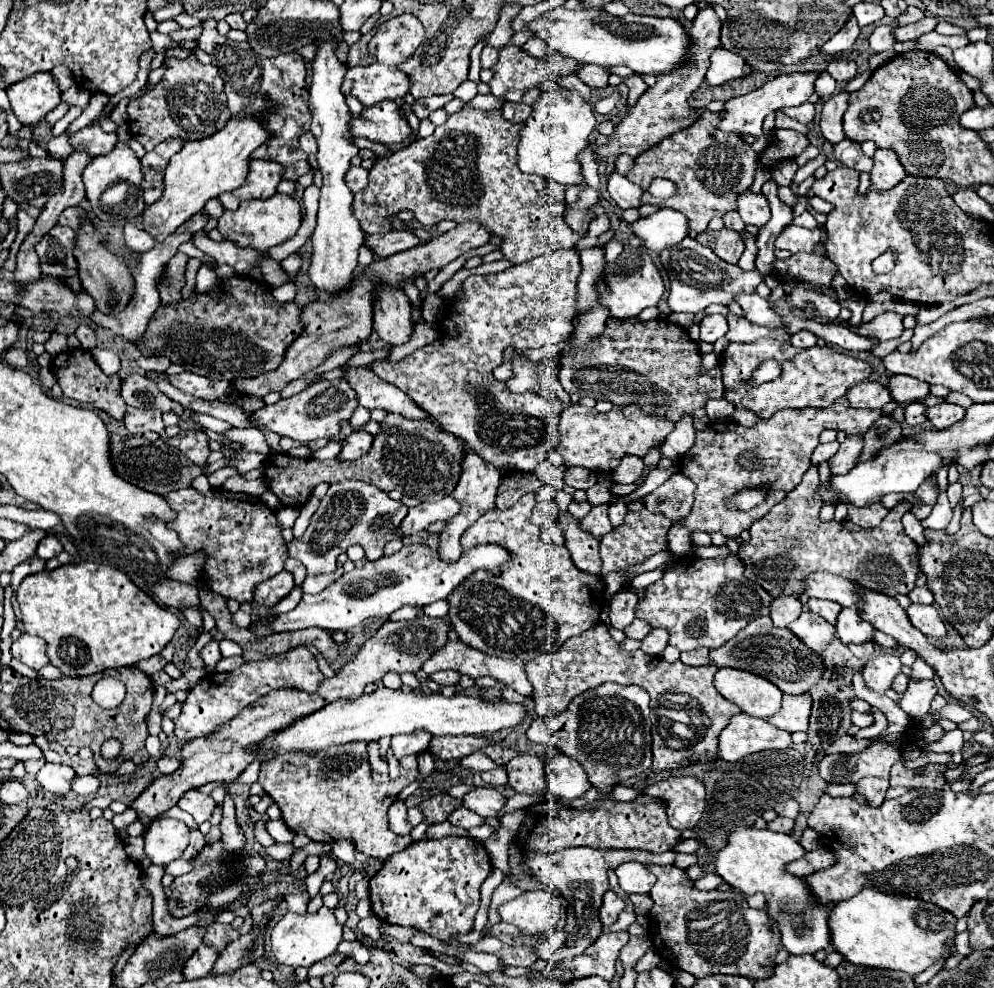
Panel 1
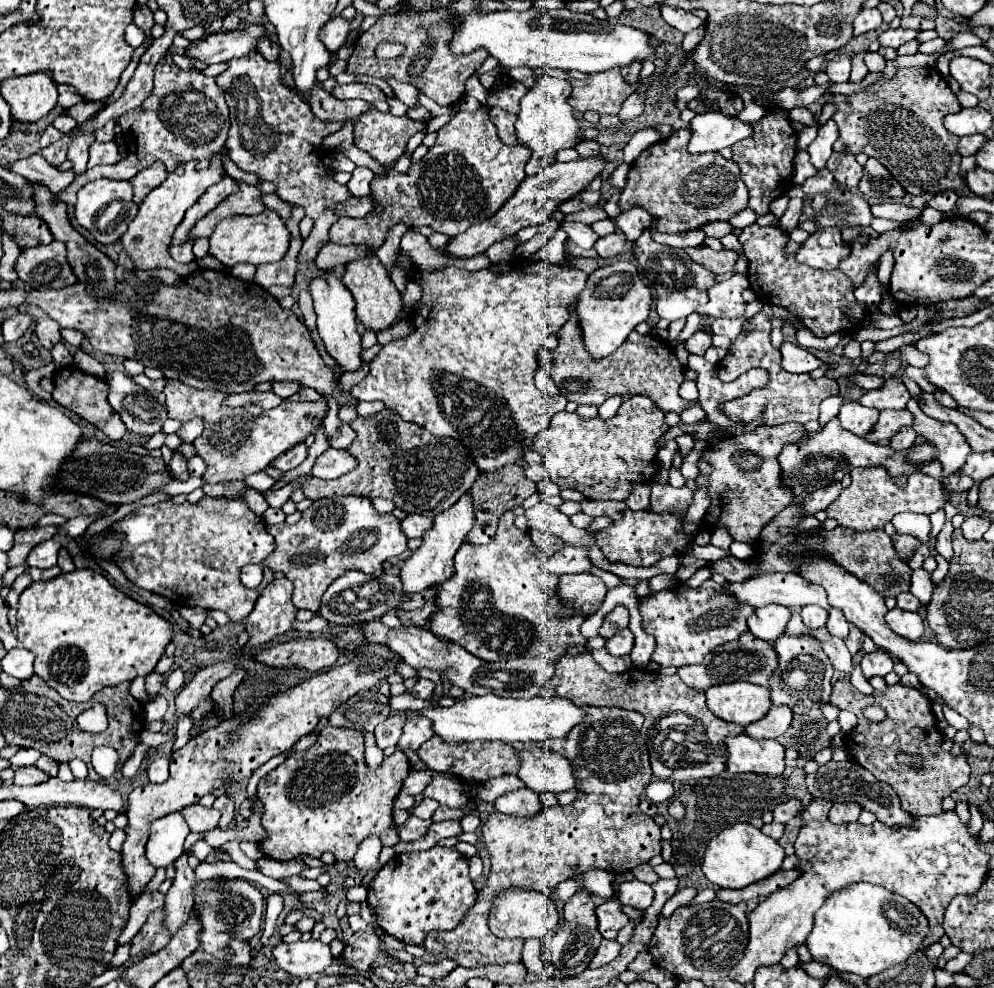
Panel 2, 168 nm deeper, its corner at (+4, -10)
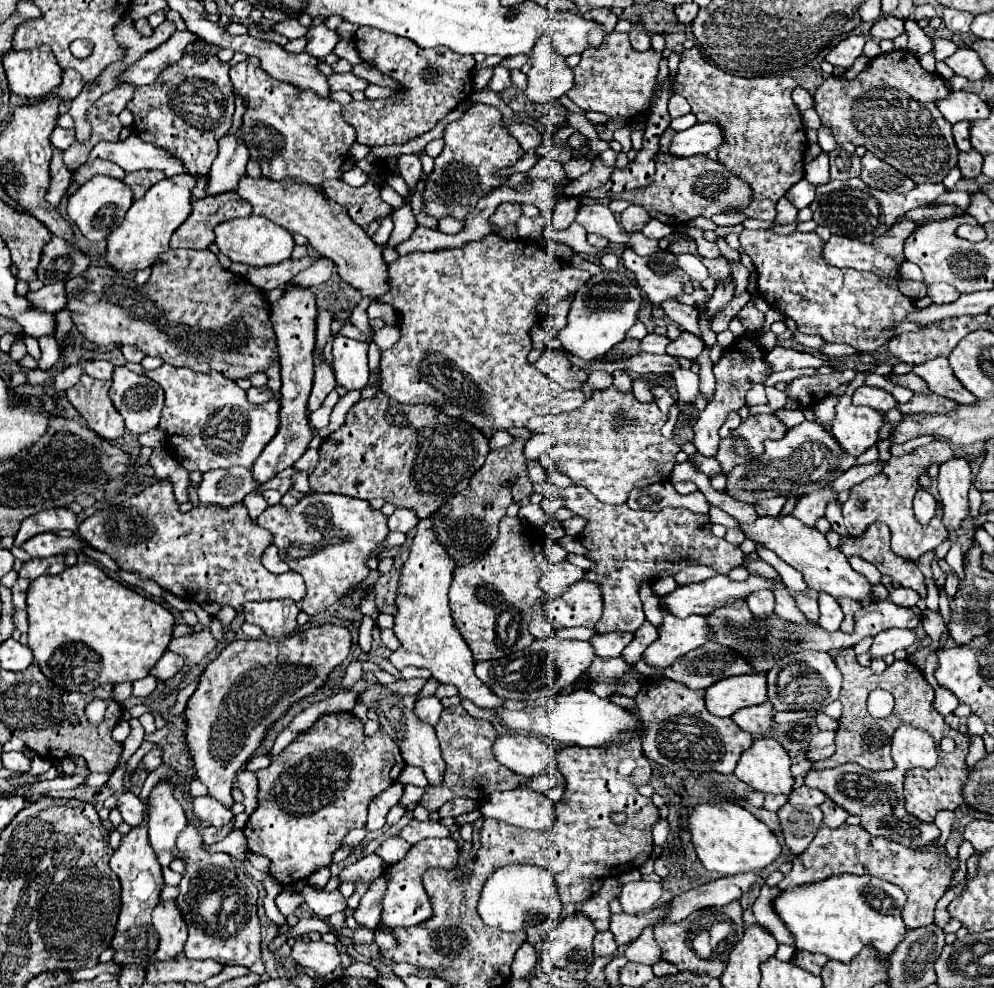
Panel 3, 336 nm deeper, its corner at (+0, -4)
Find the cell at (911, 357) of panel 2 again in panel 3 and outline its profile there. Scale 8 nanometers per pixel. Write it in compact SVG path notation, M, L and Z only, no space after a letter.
M936 357L936 359L922 363L918 367L916 375L920 375L934 393L948 397L948 399L956 401L958 405L972 405L976 401L976 397L970 391L966 391L962 385L958 385L958 379L954 377L946 357Z

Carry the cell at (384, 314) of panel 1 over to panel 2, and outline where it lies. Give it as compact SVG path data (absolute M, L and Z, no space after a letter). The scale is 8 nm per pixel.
M370 251L368 255L362 255L362 257L354 259L352 263L348 263L346 271L342 275L342 283L352 293L354 301L356 301L356 317L362 321L364 327L370 327L374 331L384 331L400 315L402 295L396 289L396 285L392 283L386 267L380 263L380 259L376 257L374 251Z

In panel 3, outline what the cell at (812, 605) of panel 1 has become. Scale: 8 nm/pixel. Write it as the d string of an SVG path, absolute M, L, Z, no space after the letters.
M796 595L796 605L810 621L818 621L818 601L816 601L816 597Z

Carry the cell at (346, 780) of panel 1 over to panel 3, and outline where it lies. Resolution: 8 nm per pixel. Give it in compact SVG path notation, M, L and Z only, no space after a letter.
M346 711L324 715L312 729L286 747L266 769L256 773L260 785L258 809L250 815L244 829L248 849L252 853L266 855L272 861L270 871L280 883L294 883L312 875L320 867L328 867L332 853L340 847L344 835L350 829L366 825L370 801L398 779L404 765L402 753L390 735L378 731L378 735L366 737L360 719Z

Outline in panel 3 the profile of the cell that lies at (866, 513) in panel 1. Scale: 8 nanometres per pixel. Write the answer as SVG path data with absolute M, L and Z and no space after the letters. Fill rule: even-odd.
M934 439L932 443L918 447L918 449L914 449L908 455L890 457L890 461L884 465L884 469L878 475L868 477L866 481L854 485L850 489L848 501L840 505L842 513L844 513L844 523L848 527L848 533L850 535L860 535L862 529L866 531L866 527L870 523L882 521L882 523L890 525L890 531L892 531L892 551L896 555L914 561L922 553L926 553L930 549L936 549L946 539L946 537L940 535L944 531L944 527L920 525L916 521L916 517L914 517L912 499L914 499L914 493L918 489L918 479L920 479L922 471L926 471L930 463L948 461L950 457L954 457L954 453L952 453L950 445L946 441L942 441L942 439ZM920 541L922 541L922 547L916 547L916 545L920 545Z

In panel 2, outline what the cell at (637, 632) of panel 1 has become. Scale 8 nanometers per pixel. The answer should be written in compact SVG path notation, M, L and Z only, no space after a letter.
M622 629L618 633L614 633L608 641L606 641L606 651L614 657L620 657L620 655L628 655L632 651L632 631L630 629Z

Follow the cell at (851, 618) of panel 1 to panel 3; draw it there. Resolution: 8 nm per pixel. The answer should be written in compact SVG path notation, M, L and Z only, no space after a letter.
M814 593L814 597L820 603L820 619L818 619L820 627L826 631L838 631L840 623L844 621L844 613L842 613L840 603L828 593Z

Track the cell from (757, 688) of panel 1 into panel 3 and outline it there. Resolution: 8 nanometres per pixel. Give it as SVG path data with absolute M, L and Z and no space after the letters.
M760 673L728 677L706 689L706 707L716 717L732 717L738 709L766 701L766 677Z

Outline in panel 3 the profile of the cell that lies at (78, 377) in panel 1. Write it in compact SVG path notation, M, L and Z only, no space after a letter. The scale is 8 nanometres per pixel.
M82 375L74 387L66 389L66 397L96 435L114 441L122 437L124 421L122 415L114 409L114 403L108 397L108 389L110 383Z

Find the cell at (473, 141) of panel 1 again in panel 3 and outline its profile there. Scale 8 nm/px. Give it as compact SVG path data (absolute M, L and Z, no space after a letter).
M475 104L460 119L452 121L446 127L446 145L442 153L434 159L434 169L430 175L426 175L424 181L424 215L430 215L434 219L454 217L462 221L476 209L482 197L486 197L496 187L508 183L508 177L496 177L496 173L514 165L514 161L524 155L524 149L512 135L508 135L506 127L500 124L501 119L502 114L497 108Z

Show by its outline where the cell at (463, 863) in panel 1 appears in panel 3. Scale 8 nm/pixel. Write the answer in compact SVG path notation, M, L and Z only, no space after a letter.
M452 837L426 839L426 841L412 845L408 855L402 861L398 861L386 869L388 885L386 885L386 893L382 897L382 923L394 929L394 927L412 927L412 925L420 925L422 921L428 921L434 915L434 909L430 905L430 897L424 889L422 877L432 867L456 869L458 857L460 857L460 847L458 847L458 841Z

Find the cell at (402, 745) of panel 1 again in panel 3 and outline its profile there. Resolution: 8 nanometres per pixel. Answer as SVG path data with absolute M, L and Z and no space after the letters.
M428 697L428 699L420 699L420 701L416 701L414 713L416 713L416 717L418 717L422 723L438 725L442 709L444 709L444 707L442 707L442 703L440 703L438 697Z

